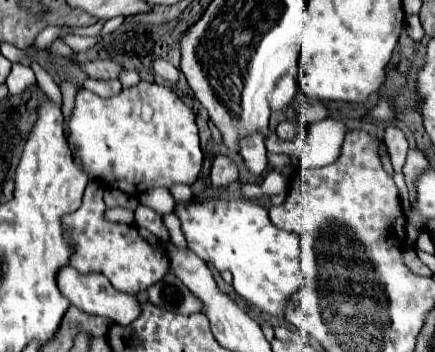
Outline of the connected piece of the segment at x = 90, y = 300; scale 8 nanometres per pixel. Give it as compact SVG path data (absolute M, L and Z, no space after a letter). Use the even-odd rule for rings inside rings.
M63 266L57 272L57 288L79 310L83 310L87 314L105 316L105 318L109 318L113 322L123 324L123 326L127 326L129 322L133 322L139 316L139 312L141 312L139 310L139 296L117 292L103 274L79 274L77 270L73 270L73 266Z

